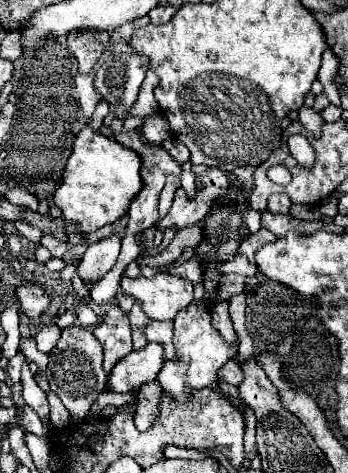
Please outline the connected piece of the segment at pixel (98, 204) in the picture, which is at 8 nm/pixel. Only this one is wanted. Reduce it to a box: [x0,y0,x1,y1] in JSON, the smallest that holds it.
[53,127,141,233]

